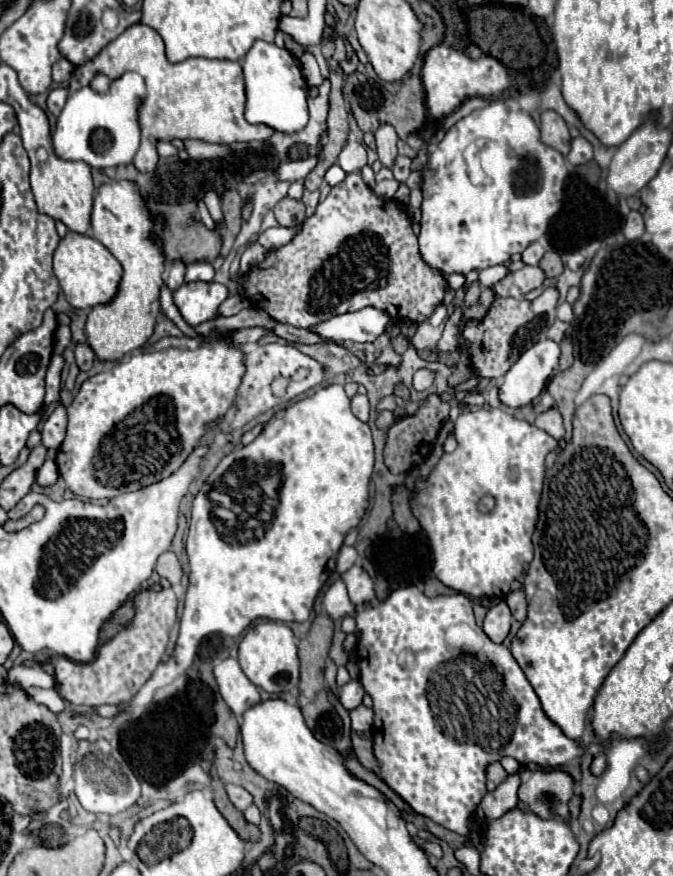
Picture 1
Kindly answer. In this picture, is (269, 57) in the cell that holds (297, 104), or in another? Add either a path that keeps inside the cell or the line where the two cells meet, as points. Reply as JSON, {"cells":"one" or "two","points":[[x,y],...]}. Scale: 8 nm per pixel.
{"cells":"one","points":[[277,81]]}

